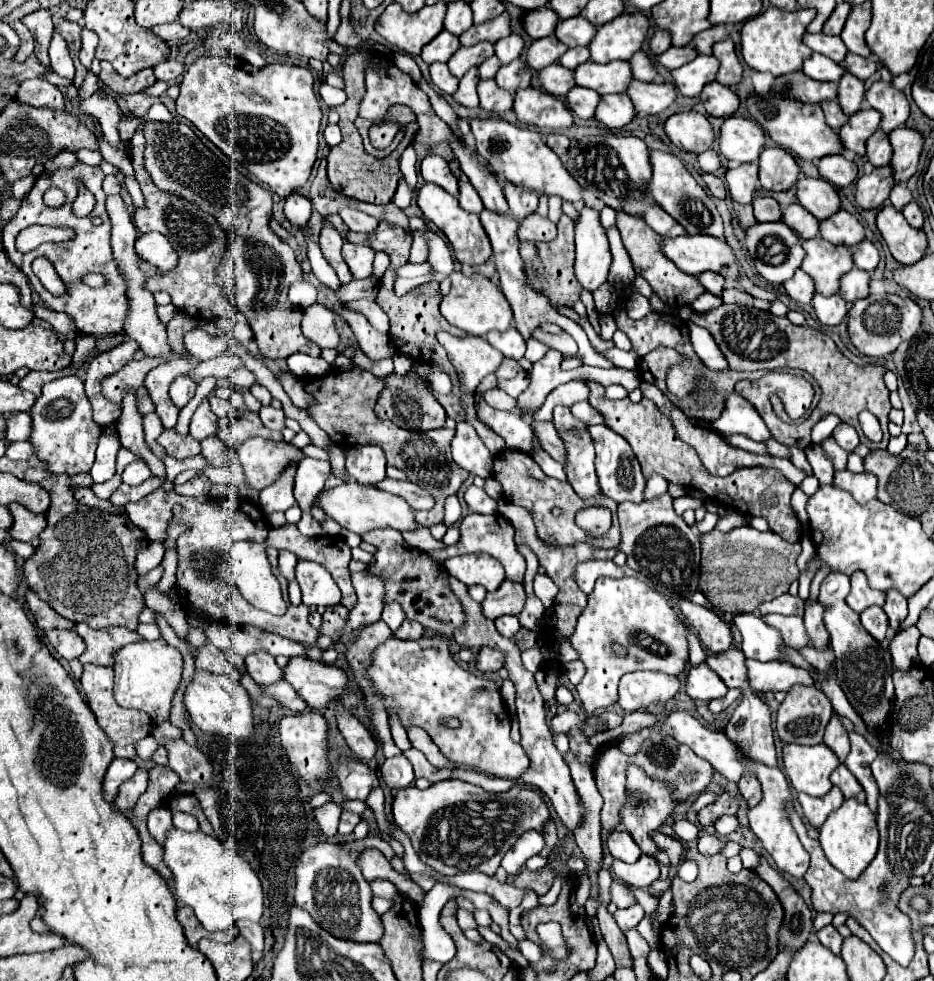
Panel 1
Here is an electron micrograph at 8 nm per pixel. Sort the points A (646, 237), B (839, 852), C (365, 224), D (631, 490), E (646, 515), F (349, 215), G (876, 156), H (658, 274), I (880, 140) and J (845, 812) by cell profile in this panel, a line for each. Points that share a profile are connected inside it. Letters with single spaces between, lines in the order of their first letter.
A H
B J
C F
D
E
G I

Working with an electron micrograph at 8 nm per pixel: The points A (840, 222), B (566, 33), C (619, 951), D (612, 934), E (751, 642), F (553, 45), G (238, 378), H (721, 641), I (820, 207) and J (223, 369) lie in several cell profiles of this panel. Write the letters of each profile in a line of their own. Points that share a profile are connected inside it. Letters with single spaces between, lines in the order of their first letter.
A
B
C D
E
F
G
H
I
J

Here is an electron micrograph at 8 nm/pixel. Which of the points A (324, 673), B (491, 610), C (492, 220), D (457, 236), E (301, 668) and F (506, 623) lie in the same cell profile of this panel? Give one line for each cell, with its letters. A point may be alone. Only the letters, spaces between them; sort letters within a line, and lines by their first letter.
A E
B
C
D
F

